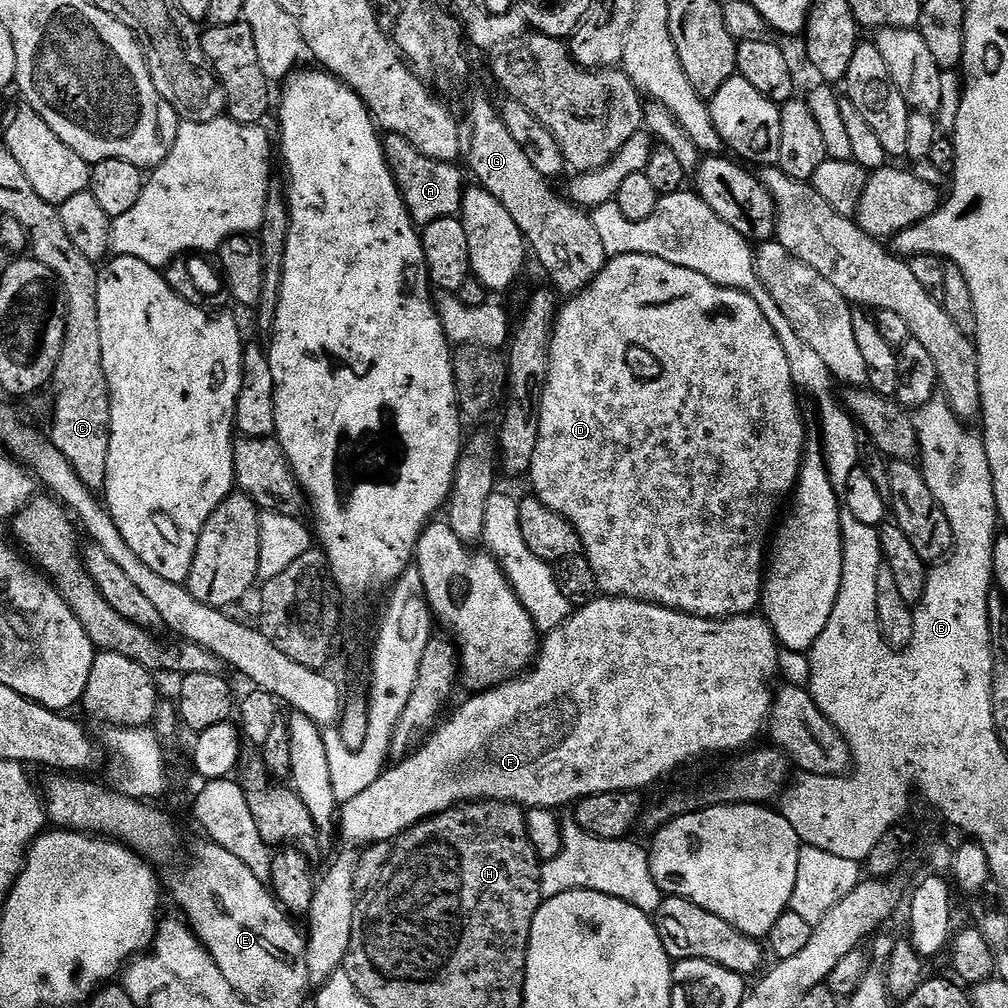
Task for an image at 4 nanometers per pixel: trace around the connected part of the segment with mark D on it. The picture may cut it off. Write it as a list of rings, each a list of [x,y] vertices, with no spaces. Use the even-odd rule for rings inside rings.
[[[622,254],[611,257],[605,263],[604,269],[581,292],[569,295],[565,300],[568,301],[565,304],[563,301],[559,305],[552,322],[552,341],[548,343],[548,367],[542,380],[542,391],[538,396],[540,421],[538,422],[532,464],[527,471],[527,475],[532,476],[531,491],[543,504],[550,506],[550,510],[554,510],[554,514],[562,514],[562,518],[566,518],[570,522],[570,526],[580,539],[582,554],[588,559],[590,570],[594,572],[600,592],[605,597],[625,596],[627,600],[644,600],[647,604],[661,604],[663,608],[674,608],[677,612],[689,612],[692,616],[705,616],[708,620],[723,620],[729,616],[747,616],[755,613],[760,608],[762,561],[765,559],[766,545],[769,543],[770,533],[773,531],[774,521],[777,519],[776,511],[780,508],[780,500],[787,501],[793,495],[796,479],[800,477],[800,465],[806,451],[804,420],[800,417],[800,404],[796,401],[798,389],[790,378],[790,361],[786,359],[786,350],[782,350],[782,342],[778,342],[778,334],[774,334],[774,326],[770,326],[770,322],[766,322],[766,314],[762,314],[762,310],[758,310],[758,302],[754,302],[754,298],[750,298],[746,293],[718,286],[714,282],[710,282],[710,278],[706,278],[694,270],[686,270],[686,266],[674,266],[674,262],[666,262],[666,258],[658,258],[650,254]],[[631,348],[641,348],[642,351],[649,352],[660,363],[660,377],[657,380],[640,381],[628,369],[624,355]]]

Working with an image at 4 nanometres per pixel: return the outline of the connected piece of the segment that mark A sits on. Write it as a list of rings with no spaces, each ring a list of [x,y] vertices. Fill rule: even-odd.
[[[387,133],[383,137],[384,157],[388,163],[388,169],[396,179],[398,190],[404,199],[404,205],[412,215],[412,222],[417,226],[423,226],[438,218],[456,216],[460,211],[460,201],[464,198],[466,181],[465,173],[456,169],[457,165],[452,162],[426,158],[402,134]]]

